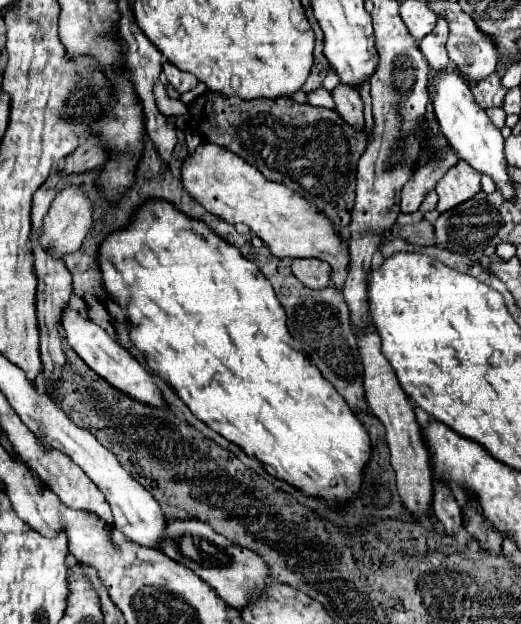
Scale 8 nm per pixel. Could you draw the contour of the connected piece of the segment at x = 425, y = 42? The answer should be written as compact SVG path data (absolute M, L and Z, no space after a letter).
M438 17L434 31L430 35L426 35L418 45L420 51L424 53L424 57L428 59L430 67L446 67L446 65L450 67L450 65L454 65L446 55L446 47L444 47L446 39L448 39L448 23L446 23L444 17Z

